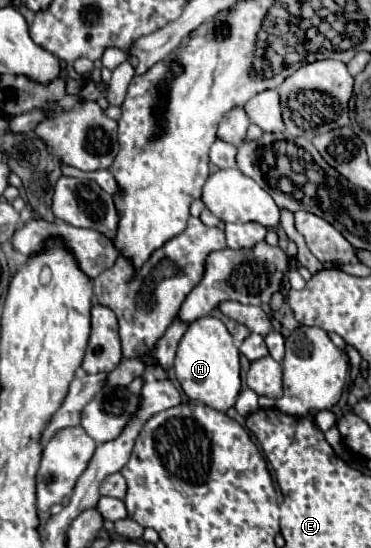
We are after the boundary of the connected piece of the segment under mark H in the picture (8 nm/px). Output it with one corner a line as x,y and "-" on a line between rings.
204,316
188,326
188,332
178,344
174,372
184,394
218,412
228,412
240,394
240,352
222,320

